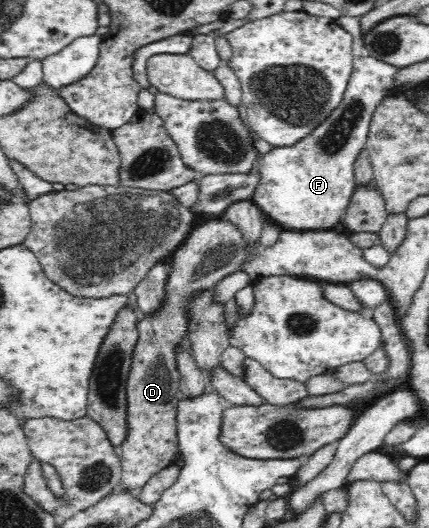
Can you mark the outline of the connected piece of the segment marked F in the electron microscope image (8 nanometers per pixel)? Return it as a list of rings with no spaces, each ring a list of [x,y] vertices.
[[[341,16],[336,21],[352,36],[354,44],[355,70],[349,78],[343,103],[299,143],[274,147],[257,165],[259,185],[251,201],[261,208],[264,217],[283,230],[333,230],[341,223],[358,185],[354,176],[355,161],[359,151],[366,147],[373,111],[383,99],[400,93],[394,80],[402,69],[368,53],[360,16]]]

